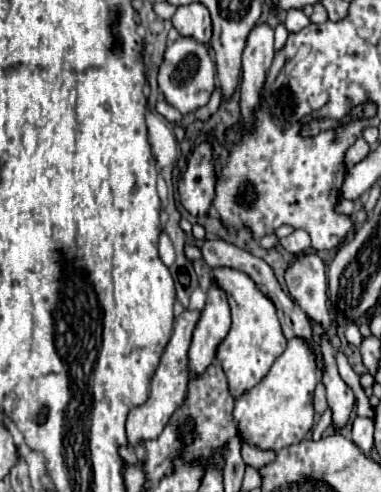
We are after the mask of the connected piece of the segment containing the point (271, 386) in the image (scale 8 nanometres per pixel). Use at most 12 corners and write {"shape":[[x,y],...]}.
{"shape":[[291,339],[263,381],[235,399],[241,439],[263,451],[313,427],[319,375]]}

